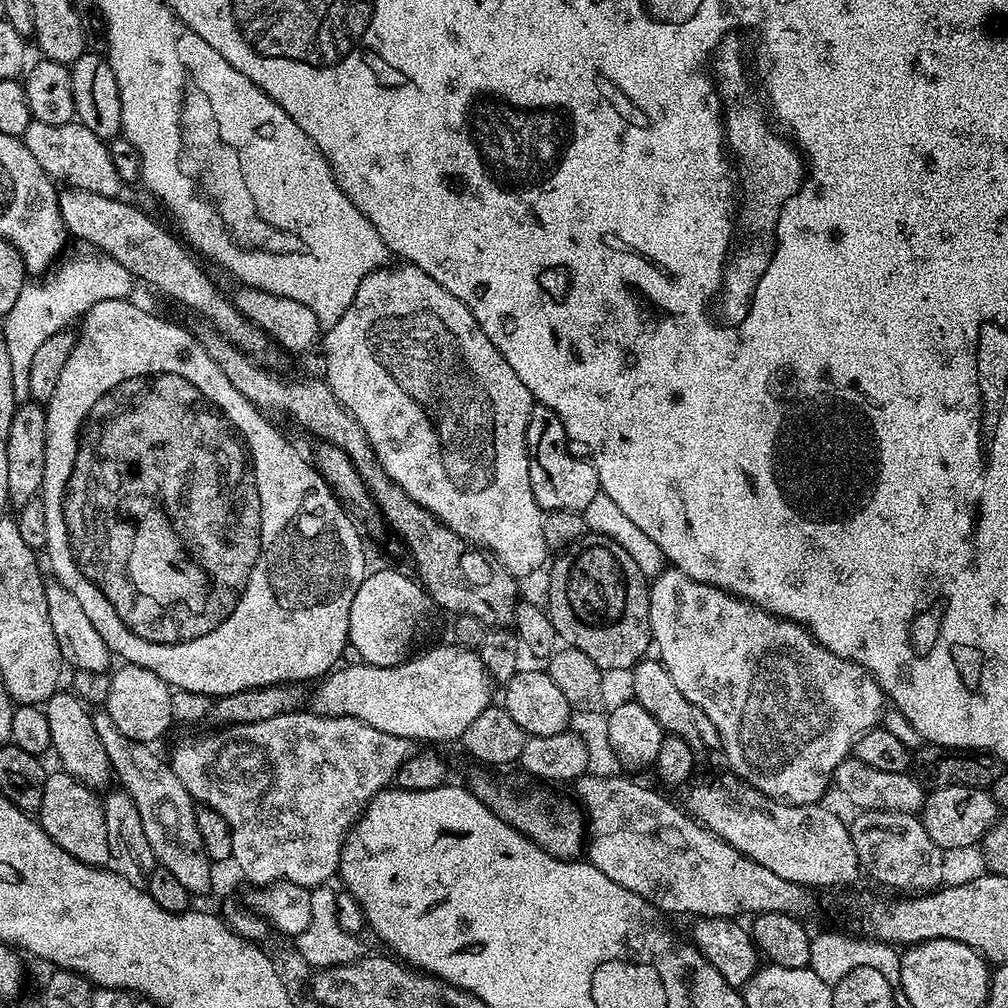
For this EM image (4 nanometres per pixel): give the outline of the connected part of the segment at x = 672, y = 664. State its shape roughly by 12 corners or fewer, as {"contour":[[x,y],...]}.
{"contour":[[671,566],[654,648],[731,775],[823,801],[871,672]]}

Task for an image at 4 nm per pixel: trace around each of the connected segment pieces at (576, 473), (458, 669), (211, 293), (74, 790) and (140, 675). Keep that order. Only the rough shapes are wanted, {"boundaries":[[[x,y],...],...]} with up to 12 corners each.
{"boundaries":[[[533,403],[530,486],[545,513],[583,513],[600,483],[554,410]],[[448,642],[337,667],[311,711],[413,742],[459,741],[493,703],[479,651]],[[65,187],[69,237],[93,244],[257,364],[281,349],[135,203]],[[56,770],[38,823],[78,862],[112,860],[101,797]],[[124,664],[104,703],[116,728],[155,743],[172,724],[172,690]]]}

